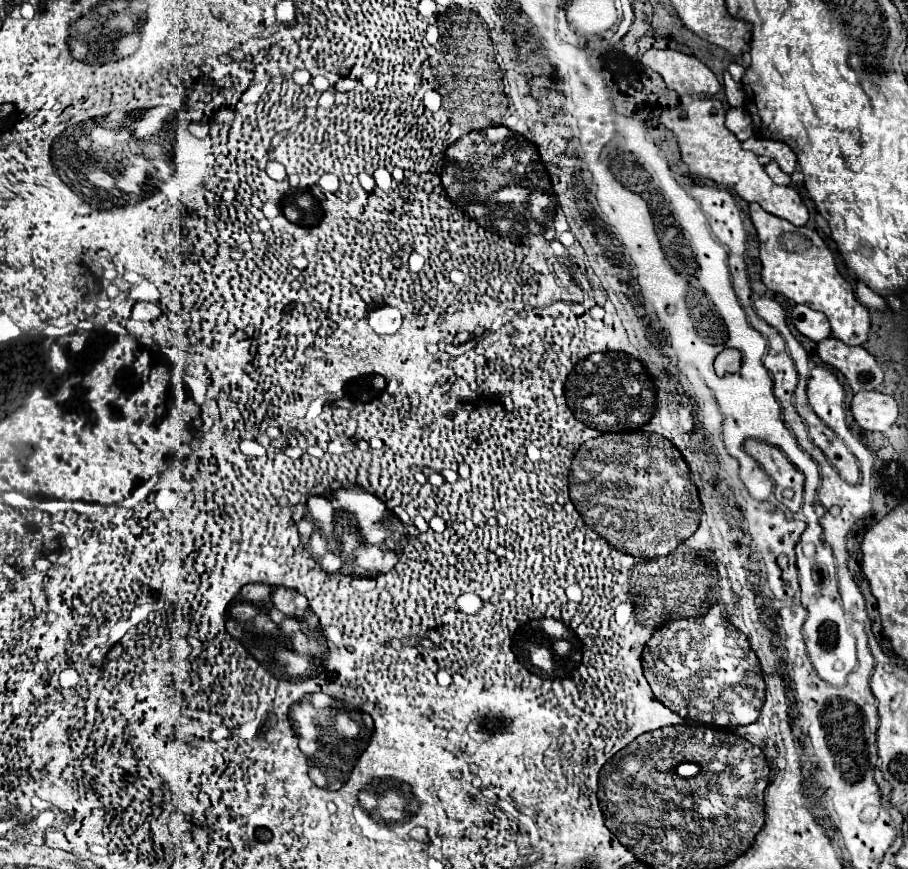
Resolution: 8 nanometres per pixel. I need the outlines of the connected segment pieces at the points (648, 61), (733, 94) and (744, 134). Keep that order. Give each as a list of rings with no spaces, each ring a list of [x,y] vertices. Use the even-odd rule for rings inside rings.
[[[650,49],[640,57],[644,67],[656,71],[668,89],[678,95],[716,95],[720,83],[706,65],[702,65],[696,57],[684,55],[672,49]]]
[[[724,73],[724,89],[726,89],[726,99],[728,99],[730,107],[742,107],[744,105],[742,85],[736,83],[728,73]]]
[[[730,109],[726,113],[726,127],[736,135],[738,141],[746,141],[748,137],[754,135],[752,119],[746,113],[746,109]]]

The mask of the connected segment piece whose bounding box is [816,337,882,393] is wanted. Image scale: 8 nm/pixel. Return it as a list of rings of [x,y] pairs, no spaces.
[[[826,337],[816,351],[824,363],[836,367],[846,377],[854,393],[878,389],[882,383],[882,369],[864,347],[850,347],[836,337]]]

